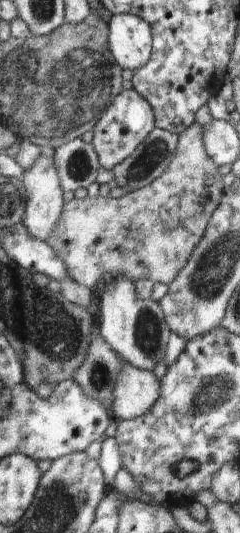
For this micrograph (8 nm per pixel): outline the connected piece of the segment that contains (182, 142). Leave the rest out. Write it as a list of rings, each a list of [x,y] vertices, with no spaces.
[[[193,123],[178,135],[172,162],[156,180],[119,198],[99,195],[96,198],[71,199],[64,203],[57,225],[46,242],[65,264],[70,278],[92,291],[105,273],[111,273],[115,278],[127,276],[133,281],[150,279],[154,283],[159,281],[169,285],[205,235],[209,218],[223,197],[223,177],[218,175],[217,169],[215,162],[206,154],[202,126]]]

